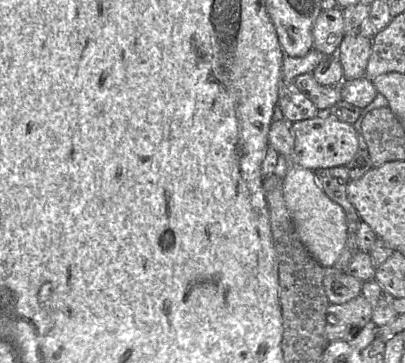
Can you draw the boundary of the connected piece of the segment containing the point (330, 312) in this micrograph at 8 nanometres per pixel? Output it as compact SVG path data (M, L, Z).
M362 293L343 304L330 303L326 310L325 337L329 342L337 340L349 342L353 338L353 332L367 324L371 316L371 305Z

